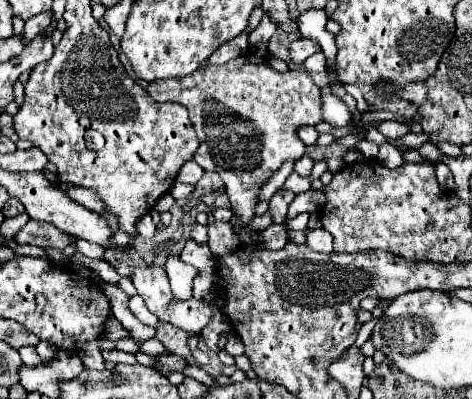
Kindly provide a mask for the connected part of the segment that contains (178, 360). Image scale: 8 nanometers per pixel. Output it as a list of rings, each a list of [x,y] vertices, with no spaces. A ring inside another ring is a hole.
[[[160,353],[160,355],[154,355],[154,369],[160,371],[160,375],[168,375],[172,371],[184,371],[188,361],[184,361],[184,357],[180,355],[174,355],[174,353]]]

